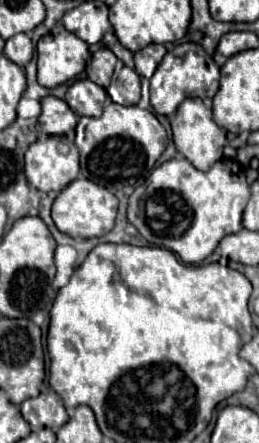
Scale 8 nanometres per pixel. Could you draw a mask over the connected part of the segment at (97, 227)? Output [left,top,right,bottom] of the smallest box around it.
[53,178,117,238]

